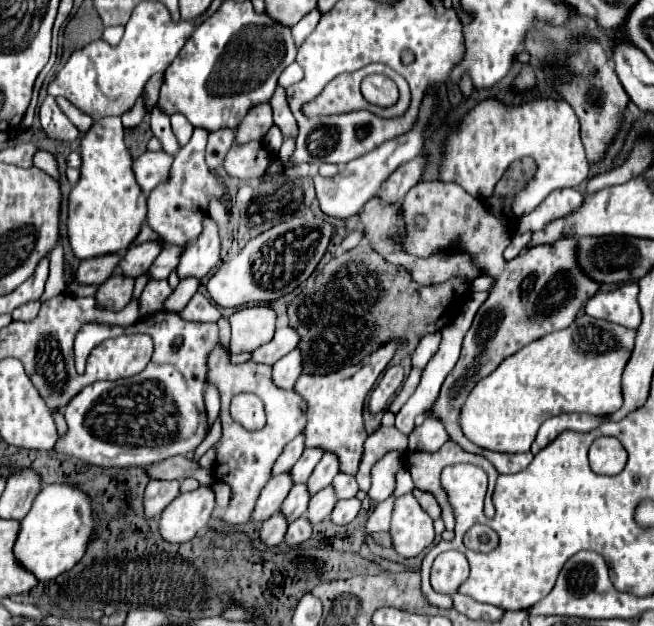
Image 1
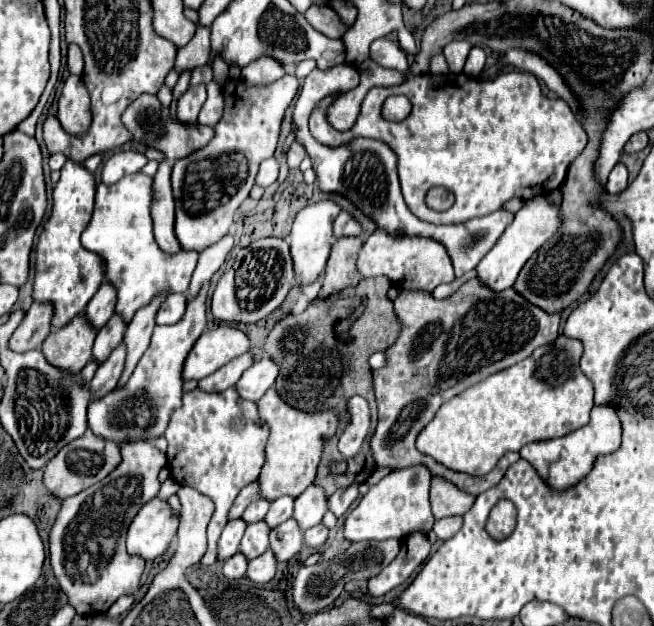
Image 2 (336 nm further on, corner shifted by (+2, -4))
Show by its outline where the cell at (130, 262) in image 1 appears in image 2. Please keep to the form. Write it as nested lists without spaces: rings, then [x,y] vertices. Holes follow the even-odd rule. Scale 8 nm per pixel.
[[[104,281],[96,295],[90,299],[90,303],[86,305],[86,315],[90,323],[96,325],[98,329],[112,317],[116,309],[116,293],[118,293],[116,287],[110,281]]]

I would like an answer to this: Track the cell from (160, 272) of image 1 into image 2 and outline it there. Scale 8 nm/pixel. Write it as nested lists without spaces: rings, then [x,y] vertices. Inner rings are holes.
[[[114,313],[114,315],[110,317],[110,321],[98,331],[96,341],[94,341],[94,357],[96,357],[100,363],[110,355],[110,351],[112,351],[118,343],[122,343],[126,329],[128,329],[128,323],[124,323],[124,317],[120,317],[118,313]]]

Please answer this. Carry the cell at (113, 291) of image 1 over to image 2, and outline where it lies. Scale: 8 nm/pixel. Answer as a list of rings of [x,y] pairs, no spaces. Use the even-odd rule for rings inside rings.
[[[86,313],[76,315],[60,329],[52,329],[42,351],[46,359],[64,371],[82,371],[92,357],[92,345],[96,339],[96,327],[86,319]]]

